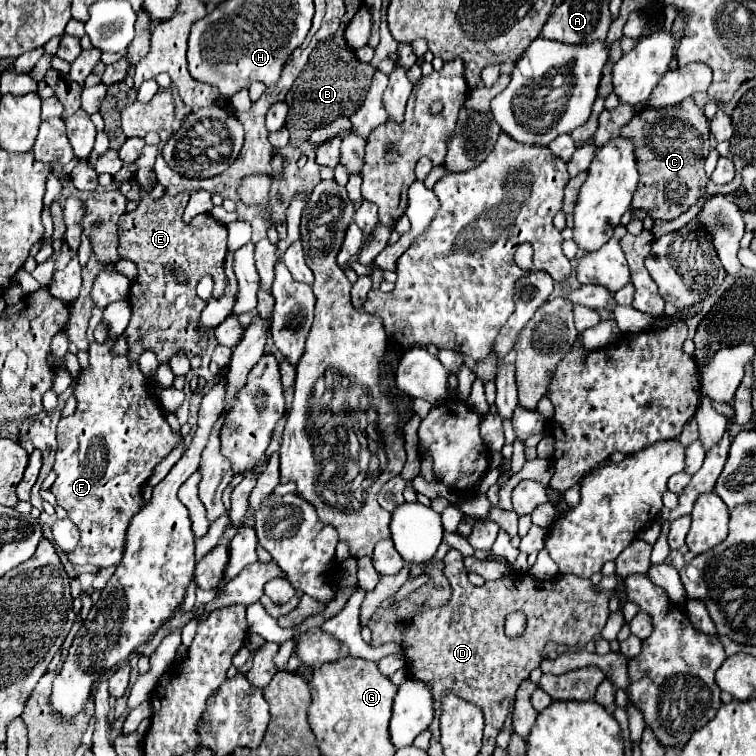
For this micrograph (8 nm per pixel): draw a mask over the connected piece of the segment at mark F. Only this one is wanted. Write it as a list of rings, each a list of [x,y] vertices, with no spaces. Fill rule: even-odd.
[[[106,340],[104,344],[92,342],[88,350],[90,366],[76,378],[76,412],[58,422],[58,450],[54,464],[54,472],[58,474],[58,478],[52,484],[50,492],[56,496],[58,506],[68,512],[68,518],[80,530],[80,542],[76,550],[68,554],[68,560],[78,566],[92,564],[96,568],[108,568],[116,566],[122,560],[128,524],[144,504],[142,486],[152,476],[156,464],[162,462],[182,442],[182,436],[172,432],[158,404],[154,402],[148,382],[142,376],[138,364],[132,364],[126,356],[114,356],[110,352],[112,346],[112,340]]]

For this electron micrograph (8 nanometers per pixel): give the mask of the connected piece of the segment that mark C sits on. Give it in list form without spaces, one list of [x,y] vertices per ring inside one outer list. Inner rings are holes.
[[[692,98],[670,108],[644,108],[622,130],[620,136],[634,142],[640,182],[632,200],[634,210],[644,210],[652,220],[674,220],[684,214],[706,190],[704,160],[710,152],[710,130],[704,112]]]

